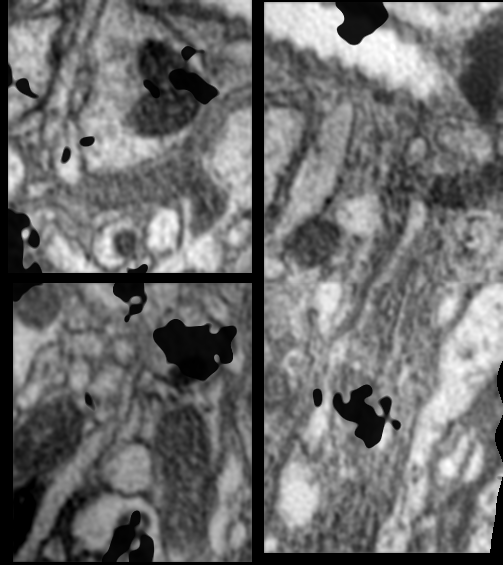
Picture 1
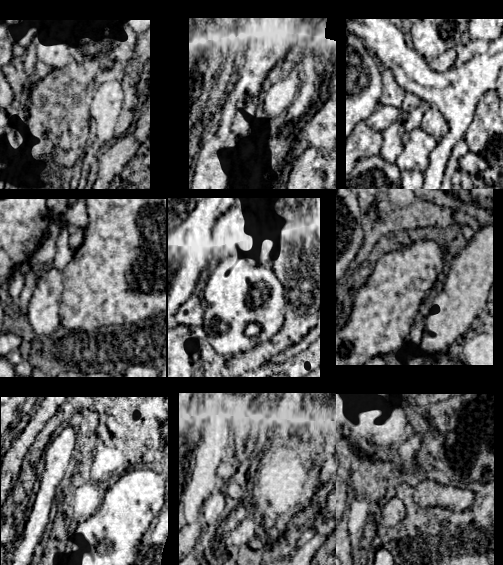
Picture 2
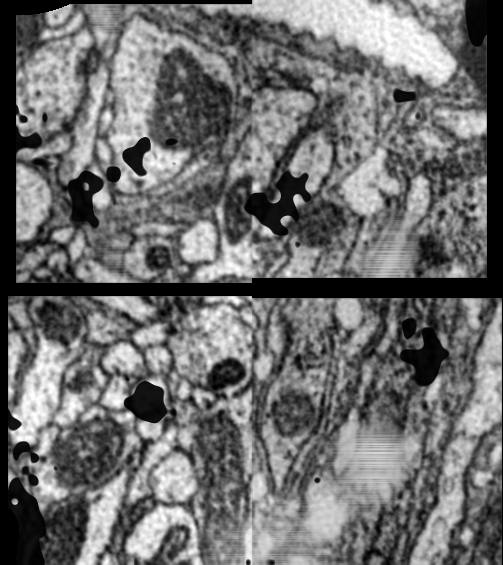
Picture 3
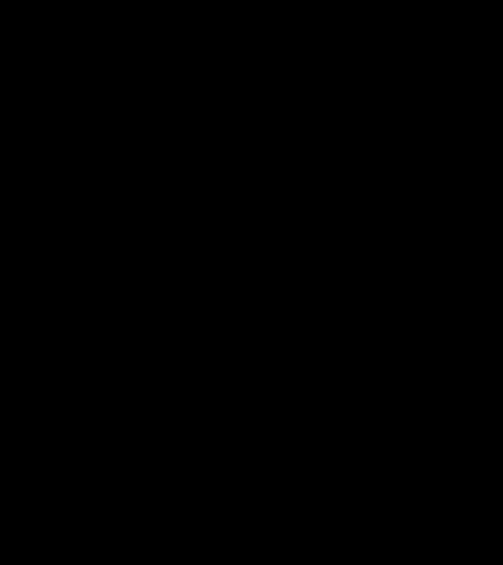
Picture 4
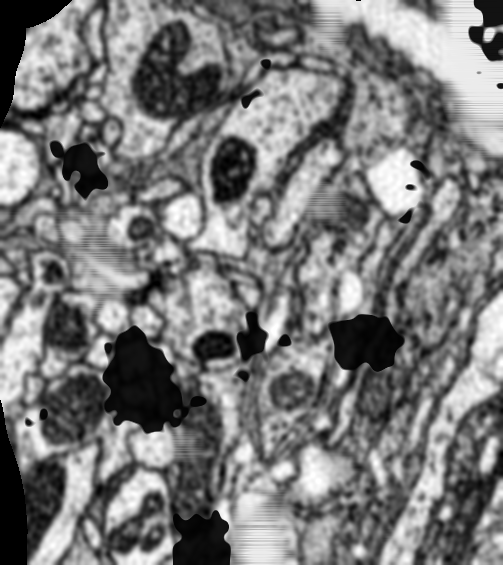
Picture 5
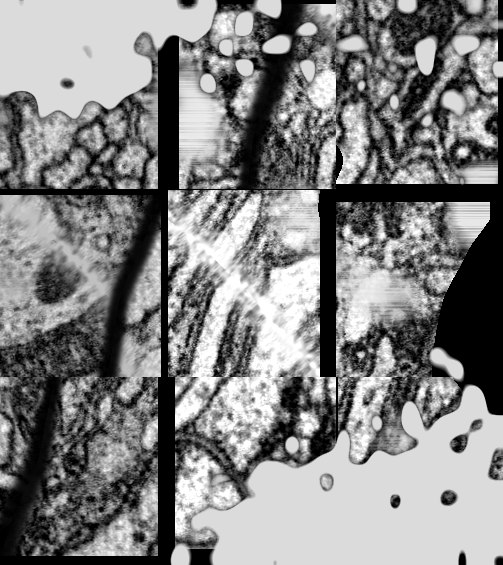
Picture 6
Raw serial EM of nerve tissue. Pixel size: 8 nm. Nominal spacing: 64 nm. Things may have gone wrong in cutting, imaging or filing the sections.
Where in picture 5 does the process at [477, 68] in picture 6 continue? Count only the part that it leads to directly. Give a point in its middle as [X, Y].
[155, 447]

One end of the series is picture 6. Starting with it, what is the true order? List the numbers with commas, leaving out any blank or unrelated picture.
6, 2, 1, 3, 5

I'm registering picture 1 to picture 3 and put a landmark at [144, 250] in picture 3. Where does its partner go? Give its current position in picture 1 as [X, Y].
[111, 237]

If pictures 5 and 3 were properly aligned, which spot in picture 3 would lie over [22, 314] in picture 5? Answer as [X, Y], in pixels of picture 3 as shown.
[35, 369]

